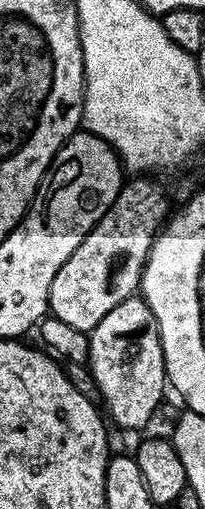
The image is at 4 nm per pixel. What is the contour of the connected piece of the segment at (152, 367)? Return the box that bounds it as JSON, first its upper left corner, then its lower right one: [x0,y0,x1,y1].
[87,297,169,431]

